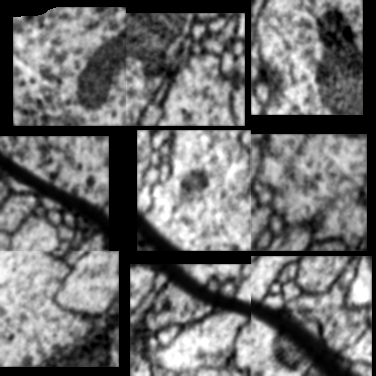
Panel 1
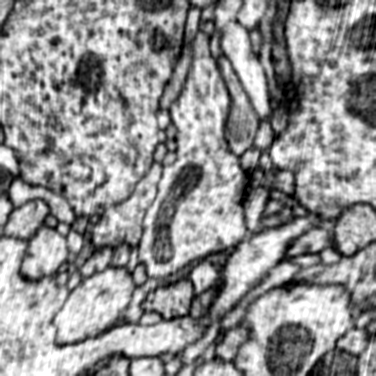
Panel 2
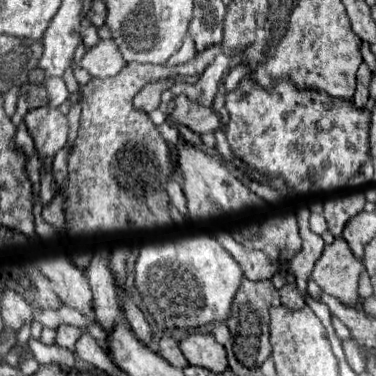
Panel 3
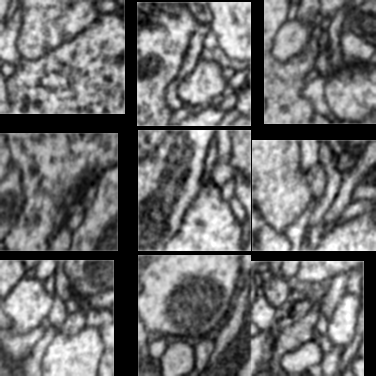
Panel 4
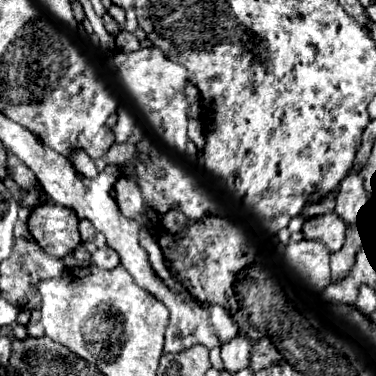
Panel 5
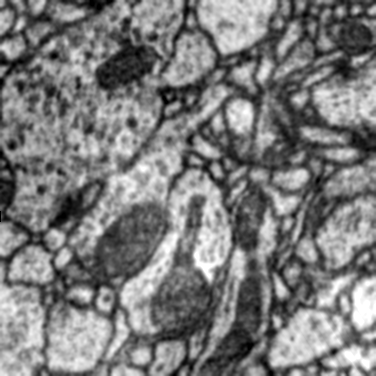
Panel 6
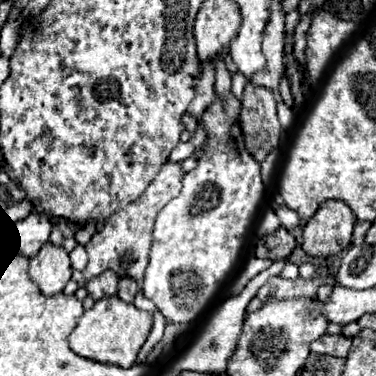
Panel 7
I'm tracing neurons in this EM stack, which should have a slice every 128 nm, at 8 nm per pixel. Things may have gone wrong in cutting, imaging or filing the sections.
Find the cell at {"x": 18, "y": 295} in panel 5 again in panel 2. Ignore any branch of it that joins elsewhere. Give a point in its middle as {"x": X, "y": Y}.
{"x": 359, "y": 270}

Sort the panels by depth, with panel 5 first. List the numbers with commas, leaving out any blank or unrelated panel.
5, 1, 2, 7, 6, 4, 3

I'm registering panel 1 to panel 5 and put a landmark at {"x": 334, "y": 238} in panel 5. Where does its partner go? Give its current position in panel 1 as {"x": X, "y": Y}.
{"x": 8, "y": 211}

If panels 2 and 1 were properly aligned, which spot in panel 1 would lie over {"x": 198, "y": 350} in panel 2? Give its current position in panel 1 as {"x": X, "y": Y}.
{"x": 209, "y": 368}

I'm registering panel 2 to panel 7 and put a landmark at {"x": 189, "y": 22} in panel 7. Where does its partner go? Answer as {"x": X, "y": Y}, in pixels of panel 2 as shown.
{"x": 170, "y": 4}

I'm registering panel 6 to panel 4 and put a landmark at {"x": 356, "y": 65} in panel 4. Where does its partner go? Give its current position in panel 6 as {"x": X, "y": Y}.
{"x": 352, "y": 77}

